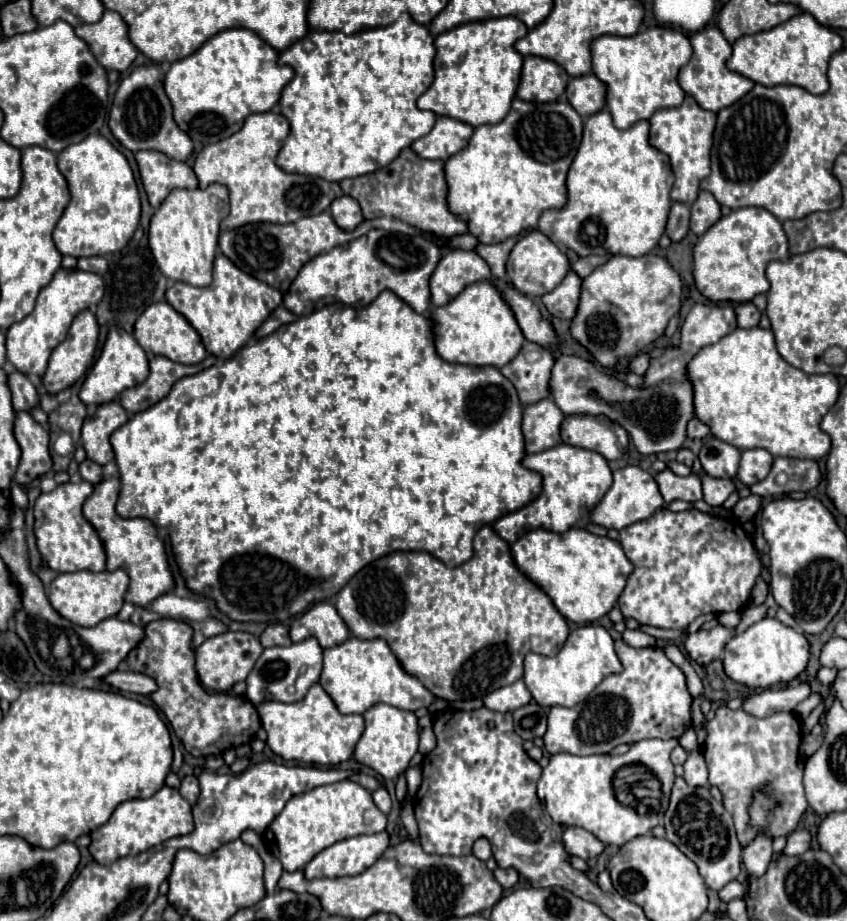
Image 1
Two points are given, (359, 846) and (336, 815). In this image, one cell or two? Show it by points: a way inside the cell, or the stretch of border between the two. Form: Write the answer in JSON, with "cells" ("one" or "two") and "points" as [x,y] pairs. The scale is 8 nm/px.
{"cells":"two","points":[[303,871],[303,868],[321,850],[325,850],[325,848],[332,846],[335,842],[354,838],[361,834],[376,834],[377,832],[385,831]]}

